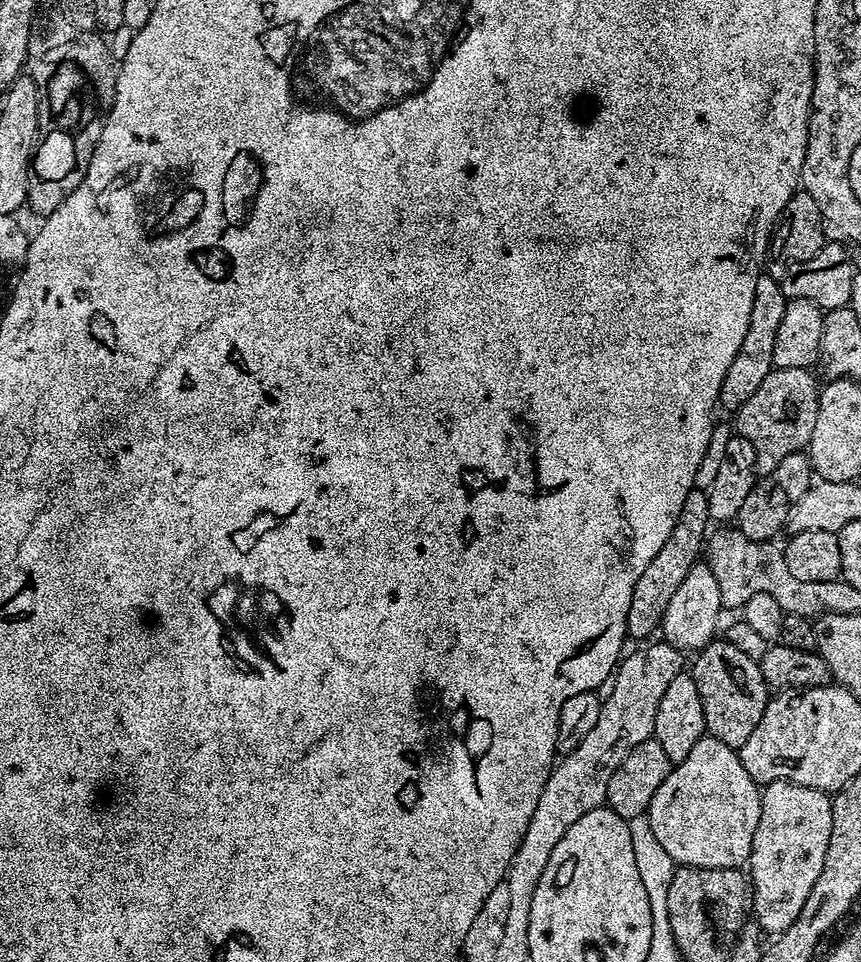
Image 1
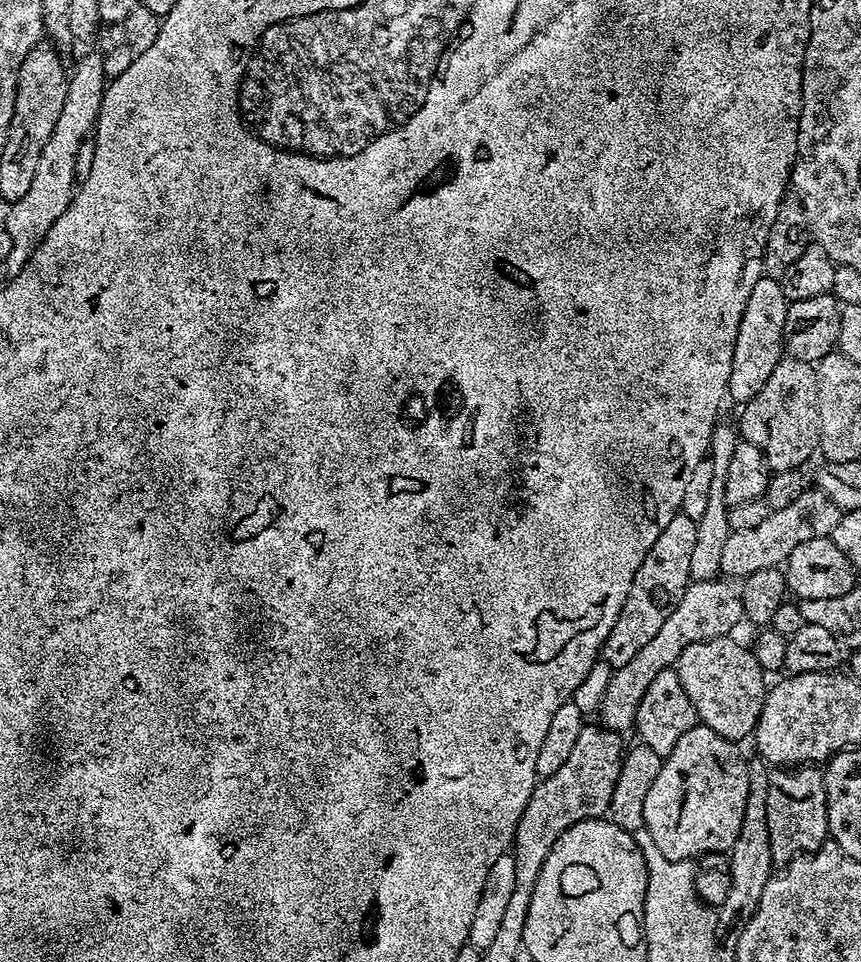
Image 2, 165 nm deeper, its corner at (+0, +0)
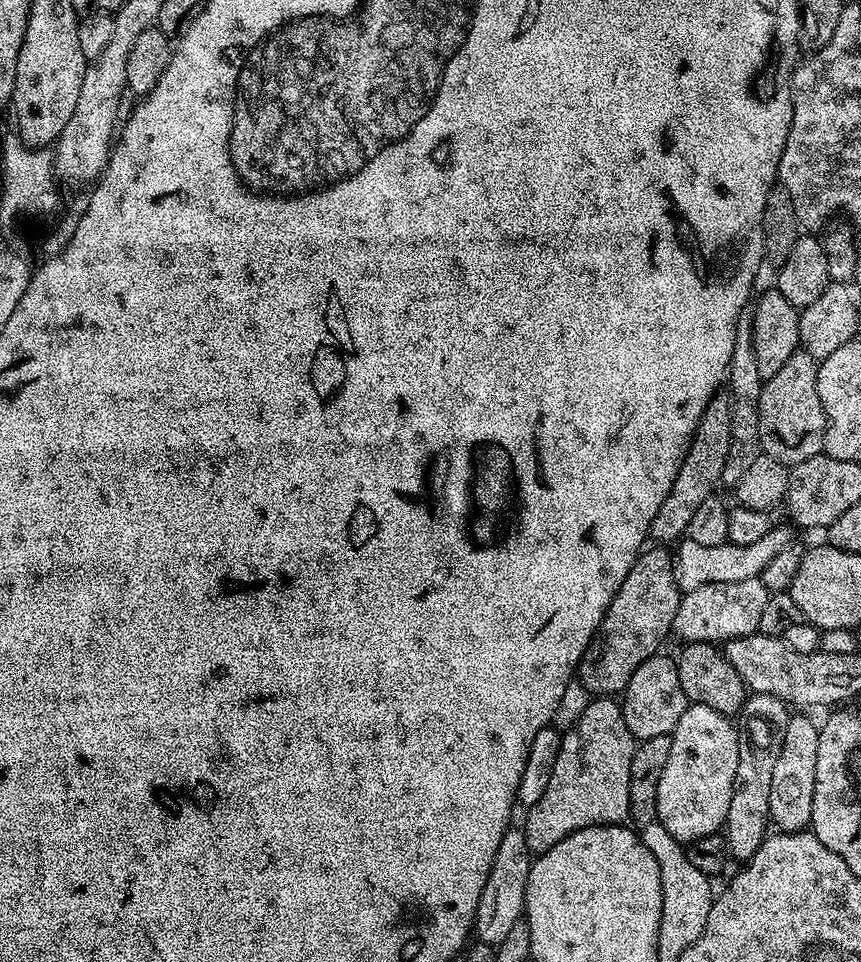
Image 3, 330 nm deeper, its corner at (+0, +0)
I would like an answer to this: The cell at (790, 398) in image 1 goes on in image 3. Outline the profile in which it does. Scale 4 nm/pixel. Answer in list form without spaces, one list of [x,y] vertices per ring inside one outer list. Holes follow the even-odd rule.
[[[798,350],[790,354],[786,366],[778,370],[764,381],[764,389],[760,392],[758,402],[758,434],[760,435],[760,451],[765,456],[774,458],[786,465],[806,462],[806,458],[814,458],[824,452],[824,431],[828,429],[828,420],[824,416],[822,398],[818,398],[818,362],[806,351]]]

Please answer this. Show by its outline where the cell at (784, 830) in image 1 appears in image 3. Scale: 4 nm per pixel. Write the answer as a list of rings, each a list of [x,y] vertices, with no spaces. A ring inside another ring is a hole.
[[[789,715],[786,734],[782,738],[782,750],[778,750],[778,762],[774,762],[768,811],[769,821],[781,832],[802,832],[812,823],[819,733],[817,721],[812,721],[808,716]]]

